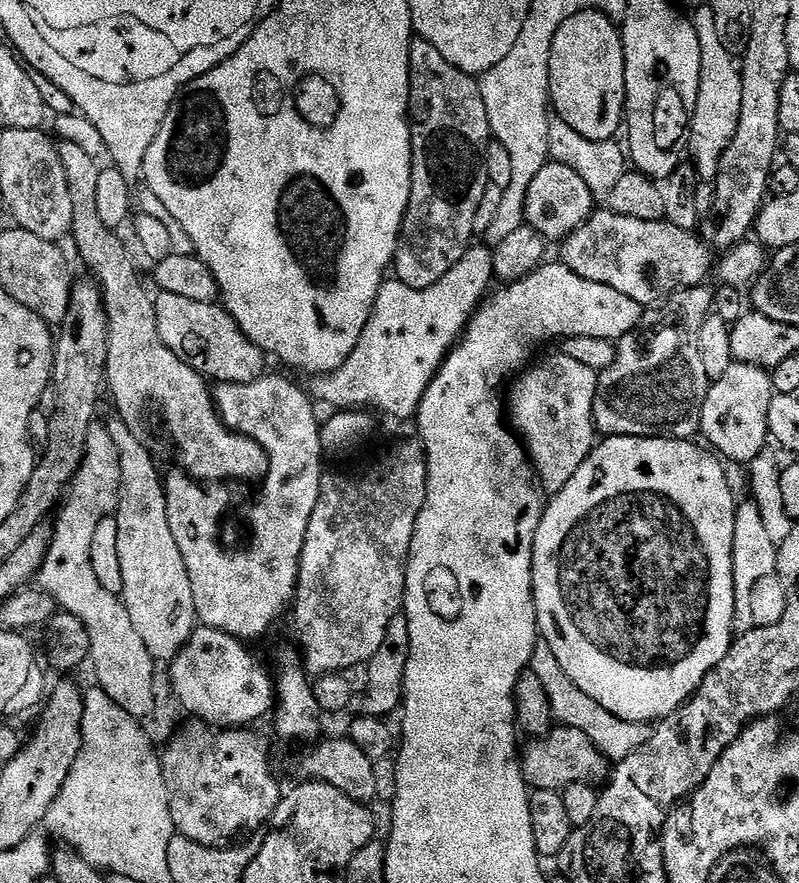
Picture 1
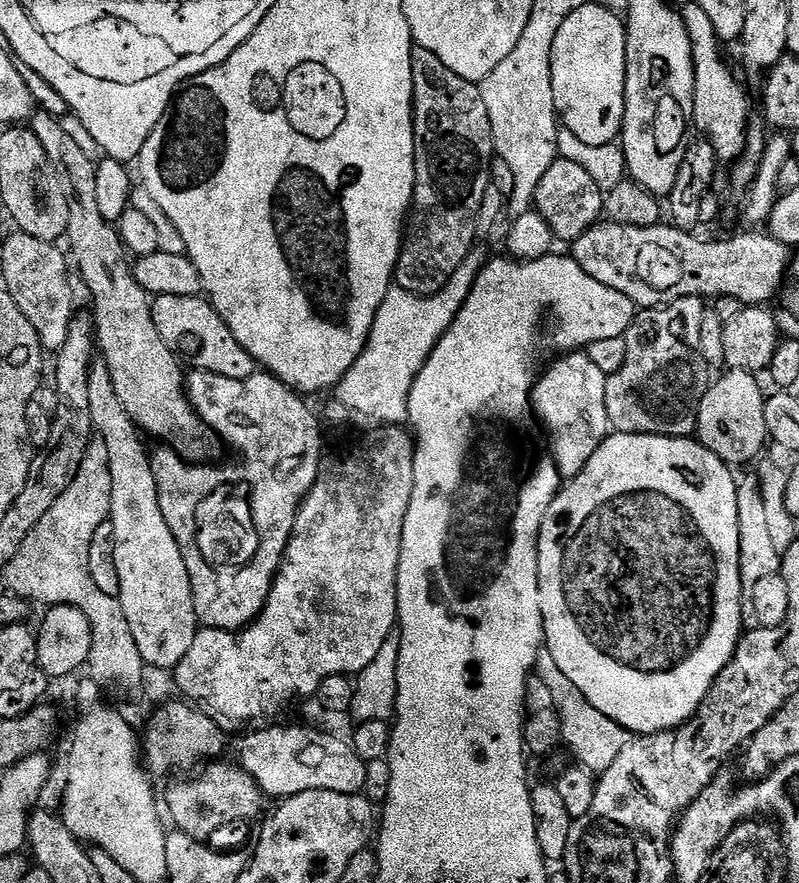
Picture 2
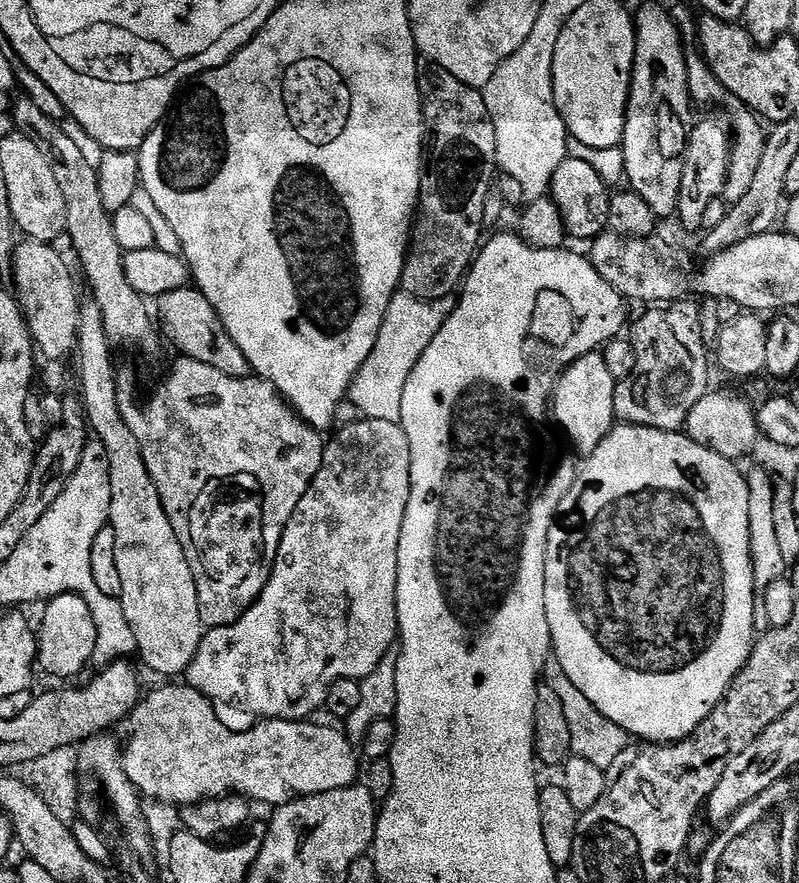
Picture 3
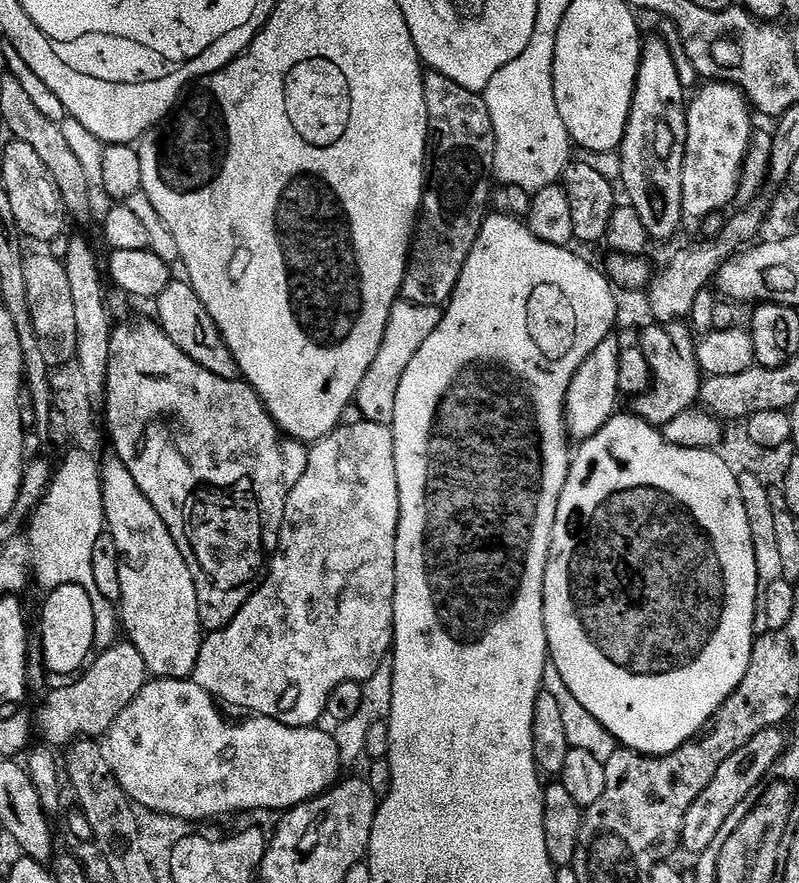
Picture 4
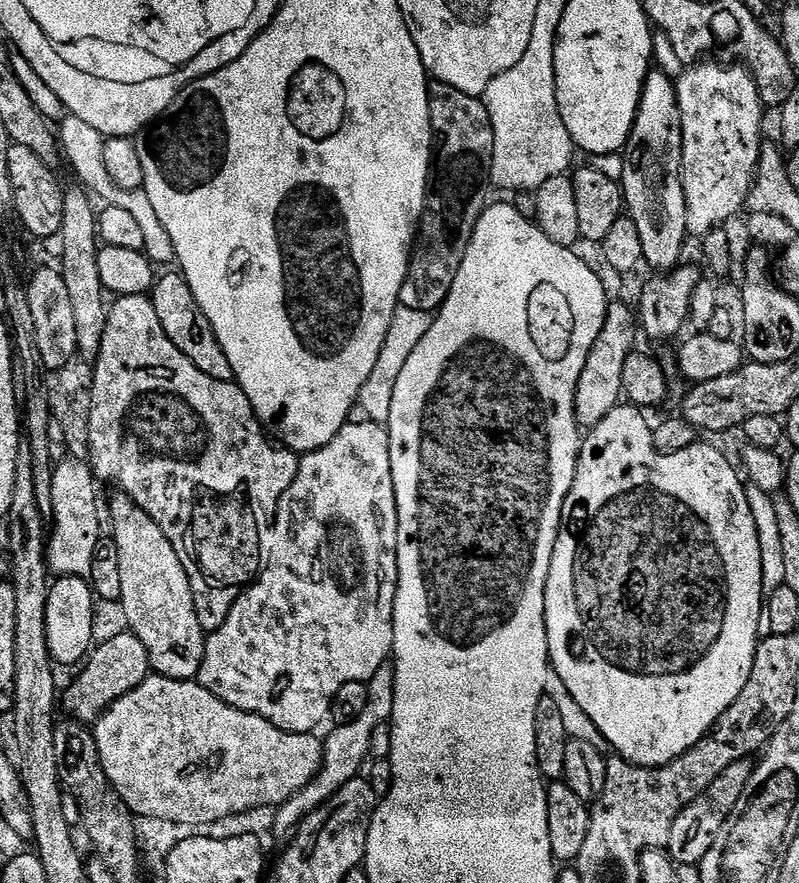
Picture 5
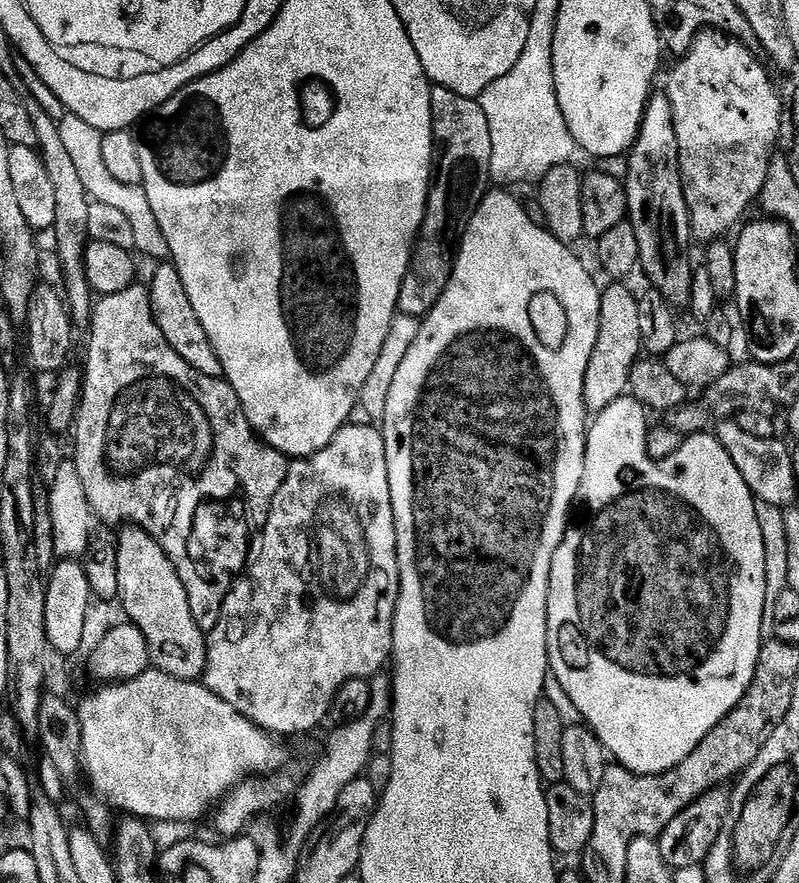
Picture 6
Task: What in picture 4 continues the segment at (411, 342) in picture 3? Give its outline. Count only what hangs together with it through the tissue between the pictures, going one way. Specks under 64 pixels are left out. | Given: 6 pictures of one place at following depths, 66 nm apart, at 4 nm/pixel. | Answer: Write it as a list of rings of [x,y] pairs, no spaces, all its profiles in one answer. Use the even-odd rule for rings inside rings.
[[[403,298],[396,301],[395,306],[390,310],[390,322],[386,326],[386,334],[382,338],[382,350],[378,350],[378,358],[374,358],[374,366],[370,366],[362,386],[356,391],[354,404],[357,409],[360,407],[359,415],[363,419],[373,420],[375,424],[391,425],[394,418],[394,398],[398,398],[398,382],[402,382],[402,374],[406,374],[406,366],[410,366],[414,354],[418,354],[418,350],[422,350],[422,342],[426,342],[426,338],[430,338],[430,334],[434,334],[441,315],[440,308],[418,306]]]

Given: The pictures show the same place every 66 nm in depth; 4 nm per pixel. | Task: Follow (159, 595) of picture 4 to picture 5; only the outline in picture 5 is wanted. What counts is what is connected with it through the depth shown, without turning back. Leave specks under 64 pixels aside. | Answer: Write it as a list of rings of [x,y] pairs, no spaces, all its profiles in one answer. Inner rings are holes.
[[[116,494],[112,500],[112,532],[111,539],[116,541],[118,550],[118,570],[122,570],[122,594],[118,601],[124,607],[124,616],[128,619],[127,627],[136,635],[138,642],[146,646],[148,667],[157,676],[165,676],[171,680],[195,681],[200,674],[204,661],[204,641],[206,634],[198,622],[198,614],[194,610],[194,594],[190,590],[190,578],[166,534],[162,534],[162,526],[146,514],[133,500],[123,494]]]

